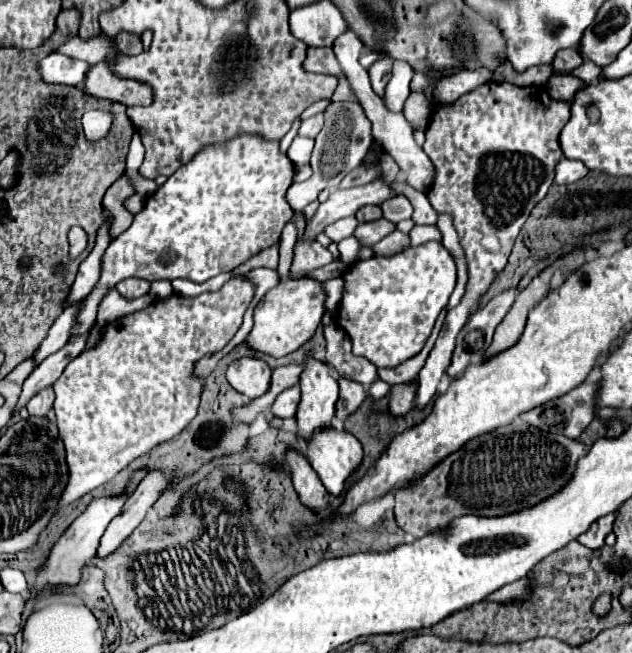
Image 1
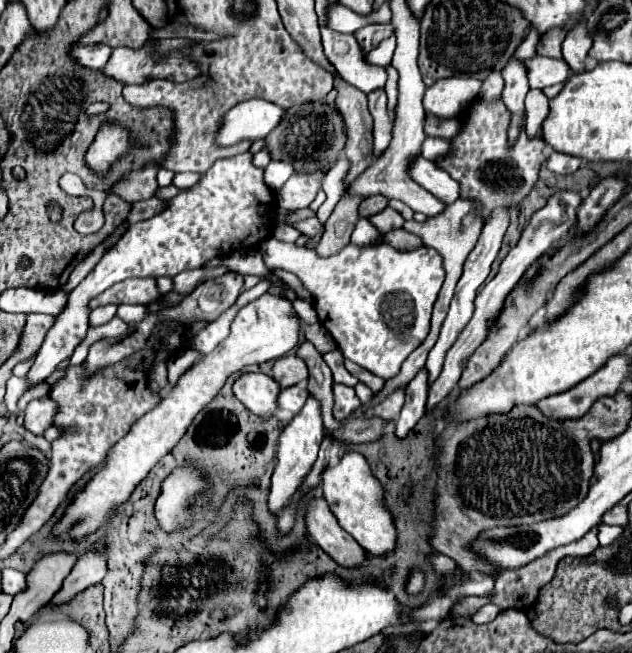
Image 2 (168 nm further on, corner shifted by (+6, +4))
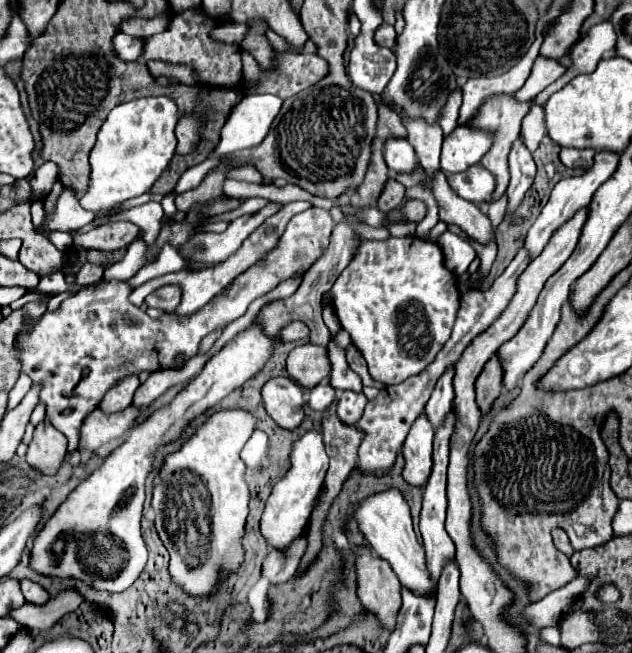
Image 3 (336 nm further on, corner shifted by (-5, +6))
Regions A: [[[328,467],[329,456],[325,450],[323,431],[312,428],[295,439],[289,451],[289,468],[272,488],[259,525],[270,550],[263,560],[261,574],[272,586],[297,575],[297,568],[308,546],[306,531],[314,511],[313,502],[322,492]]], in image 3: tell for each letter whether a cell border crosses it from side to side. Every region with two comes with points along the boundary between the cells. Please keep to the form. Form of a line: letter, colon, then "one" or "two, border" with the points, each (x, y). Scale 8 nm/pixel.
A: two, border (305, 533), (296, 537), (284, 548), (269, 547)

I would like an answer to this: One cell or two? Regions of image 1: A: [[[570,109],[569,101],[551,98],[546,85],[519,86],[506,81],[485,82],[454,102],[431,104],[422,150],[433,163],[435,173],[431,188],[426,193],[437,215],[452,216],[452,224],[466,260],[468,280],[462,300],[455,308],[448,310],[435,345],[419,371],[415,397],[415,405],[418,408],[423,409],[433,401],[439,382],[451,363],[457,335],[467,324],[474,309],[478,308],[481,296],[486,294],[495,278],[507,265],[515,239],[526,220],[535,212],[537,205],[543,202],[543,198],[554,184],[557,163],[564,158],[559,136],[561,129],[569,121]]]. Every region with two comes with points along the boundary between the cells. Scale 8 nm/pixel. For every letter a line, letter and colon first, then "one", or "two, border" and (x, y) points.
A: one

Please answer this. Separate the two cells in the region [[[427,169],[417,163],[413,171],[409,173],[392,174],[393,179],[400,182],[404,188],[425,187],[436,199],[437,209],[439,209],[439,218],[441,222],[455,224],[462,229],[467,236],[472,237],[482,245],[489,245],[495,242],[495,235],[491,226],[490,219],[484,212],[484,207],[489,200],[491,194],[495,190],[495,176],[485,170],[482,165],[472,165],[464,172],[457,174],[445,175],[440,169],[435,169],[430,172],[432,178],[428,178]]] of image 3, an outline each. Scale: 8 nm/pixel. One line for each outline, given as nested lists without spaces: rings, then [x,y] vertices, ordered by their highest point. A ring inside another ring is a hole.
[[[417,163],[413,171],[409,173],[395,173],[392,174],[392,177],[393,179],[396,179],[397,182],[400,182],[400,185],[404,186],[404,188],[421,186],[429,189],[430,193],[436,199],[437,209],[439,209],[439,218],[441,222],[445,222],[446,225],[458,225],[460,229],[462,229],[467,234],[467,236],[472,237],[472,239],[475,239],[482,245],[489,245],[494,243],[495,235],[492,231],[493,229],[490,219],[484,212],[484,208],[482,208],[482,206],[473,204],[472,202],[468,202],[468,200],[464,200],[464,198],[460,198],[460,196],[455,194],[454,190],[450,188],[446,175],[444,172],[442,172],[442,170],[432,170],[432,172],[430,172],[430,174],[432,174],[432,178],[428,178],[426,174],[429,174],[429,171]]]
[[[472,165],[464,172],[446,175],[448,184],[455,194],[484,207],[495,190],[495,176],[482,165]]]

